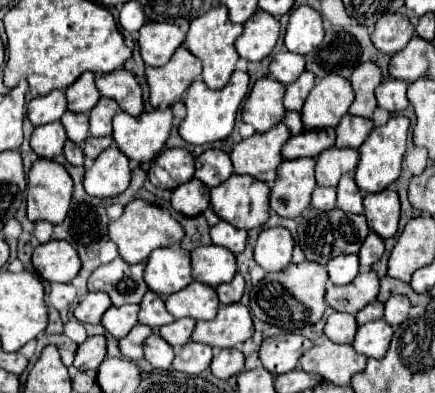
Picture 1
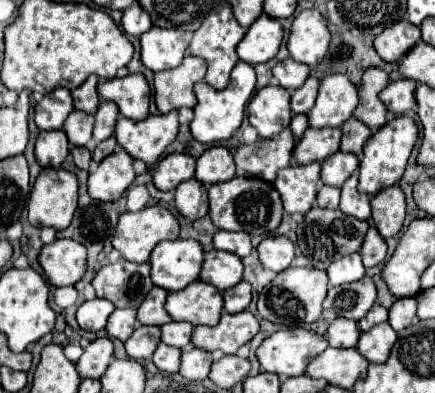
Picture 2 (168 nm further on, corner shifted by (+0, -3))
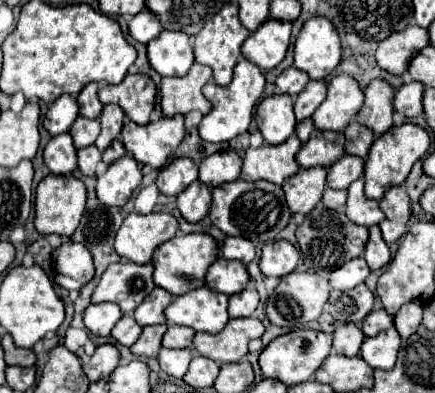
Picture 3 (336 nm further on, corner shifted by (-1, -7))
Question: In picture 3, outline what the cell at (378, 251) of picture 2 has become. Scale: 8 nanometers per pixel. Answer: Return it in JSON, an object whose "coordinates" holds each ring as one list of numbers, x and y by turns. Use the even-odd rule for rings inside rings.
{"coordinates":[[379,226,369,228,369,242,367,242,367,248,365,248,363,258,367,260,367,264,369,264,371,270,379,270,379,268,383,268,385,264,389,264,391,252,389,252,389,246,387,246,387,244,383,242,383,238,381,238]]}

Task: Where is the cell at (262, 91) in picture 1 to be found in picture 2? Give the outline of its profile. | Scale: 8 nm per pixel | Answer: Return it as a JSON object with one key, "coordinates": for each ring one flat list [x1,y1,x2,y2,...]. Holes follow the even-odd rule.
{"coordinates":[[264,86,248,104,248,120,260,138,276,136,288,128,290,118,290,92,282,86]]}

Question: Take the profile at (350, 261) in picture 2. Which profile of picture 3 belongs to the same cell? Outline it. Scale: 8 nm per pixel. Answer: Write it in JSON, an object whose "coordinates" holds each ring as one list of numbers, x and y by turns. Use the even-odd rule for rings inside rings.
{"coordinates":[[359,256,359,258,353,258,353,260,345,262,341,268,333,270,333,274,329,278,329,284,331,284,333,290,351,290,357,284,365,282,369,272,371,270,369,270,367,262]]}

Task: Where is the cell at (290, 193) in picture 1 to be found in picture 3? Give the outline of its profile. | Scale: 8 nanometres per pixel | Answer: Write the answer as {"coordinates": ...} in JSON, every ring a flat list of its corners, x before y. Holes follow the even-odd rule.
{"coordinates":[[317,166,309,170,299,170,295,176,285,180,283,192,291,212,309,214,317,206,325,190,325,176,327,170]]}

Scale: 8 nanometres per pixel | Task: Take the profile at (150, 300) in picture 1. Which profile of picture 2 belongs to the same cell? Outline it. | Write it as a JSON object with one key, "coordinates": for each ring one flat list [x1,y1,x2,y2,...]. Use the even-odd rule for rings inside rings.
{"coordinates":[[154,286,138,308,138,322,144,326,162,326,162,324,172,322,170,314,164,308,166,296,168,296,166,290]]}

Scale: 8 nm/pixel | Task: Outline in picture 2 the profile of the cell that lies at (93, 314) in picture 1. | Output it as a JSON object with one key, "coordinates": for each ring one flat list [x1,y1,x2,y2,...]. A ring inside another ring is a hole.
{"coordinates":[[100,298,86,300,76,312,78,326,86,332,98,332,106,326,106,320,112,314,112,310,114,308,112,304,108,304,108,300,100,300]]}

